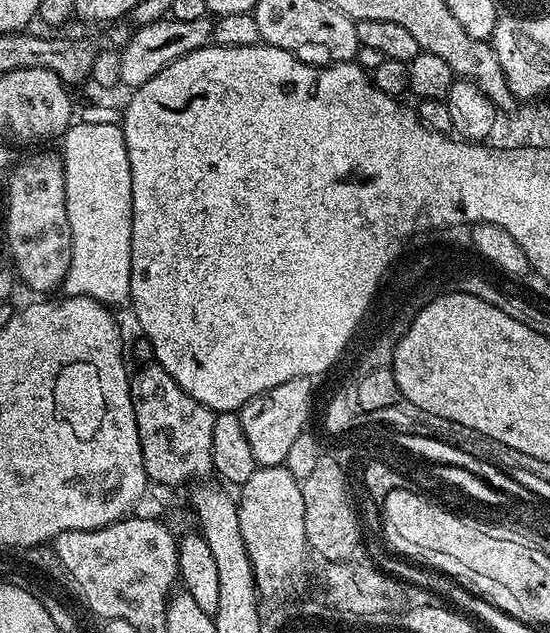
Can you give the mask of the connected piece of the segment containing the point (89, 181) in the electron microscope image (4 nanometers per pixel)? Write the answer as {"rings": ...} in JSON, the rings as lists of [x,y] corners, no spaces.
{"rings":[[[73,123],[59,144],[65,172],[67,223],[71,223],[71,267],[63,282],[64,296],[95,299],[106,307],[126,304],[131,287],[133,212],[131,163],[127,163],[127,143],[120,124]]]}

